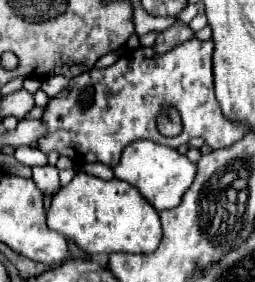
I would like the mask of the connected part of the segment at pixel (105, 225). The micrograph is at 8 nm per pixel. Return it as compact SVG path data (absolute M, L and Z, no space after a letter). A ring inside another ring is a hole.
M78 172L70 184L62 186L48 210L48 228L64 234L86 254L150 254L162 240L158 212L136 192L136 188L122 180L102 180Z

